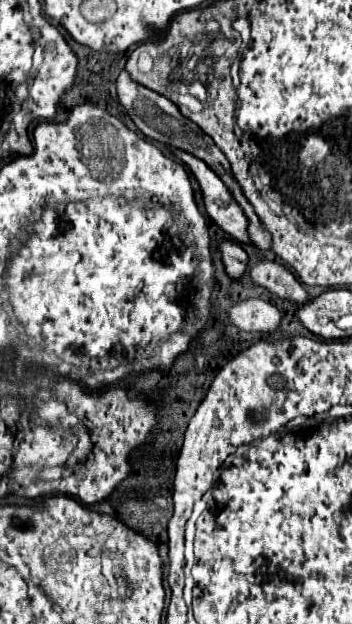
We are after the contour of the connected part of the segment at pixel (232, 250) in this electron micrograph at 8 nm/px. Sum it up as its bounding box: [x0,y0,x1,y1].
[219,240,249,280]

